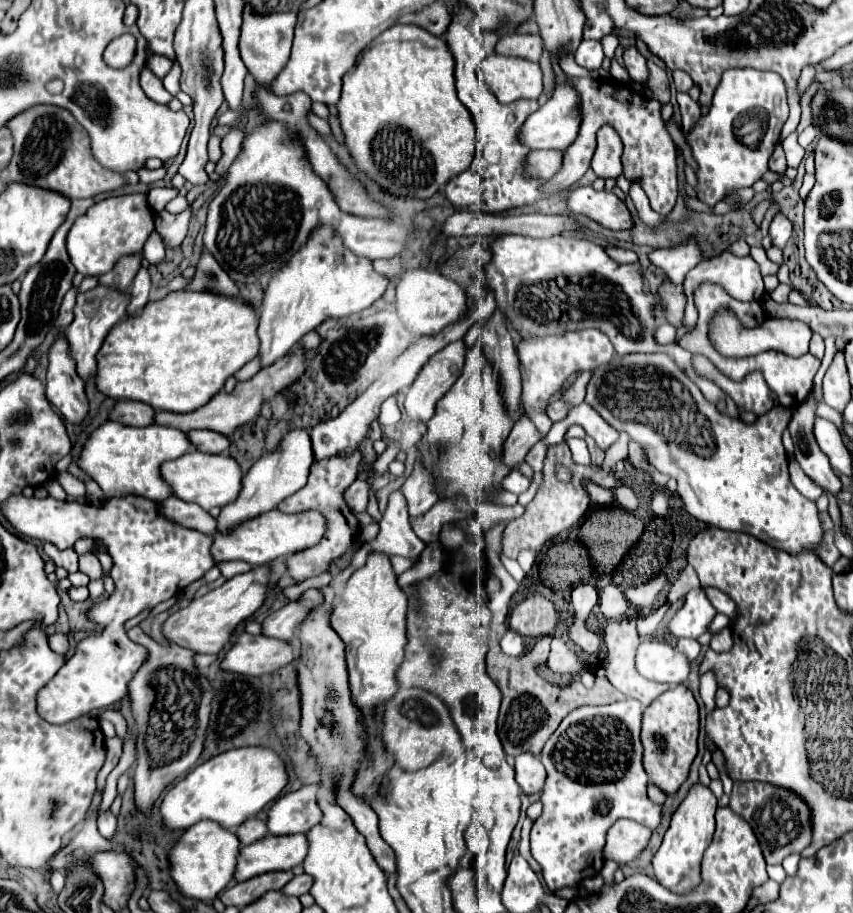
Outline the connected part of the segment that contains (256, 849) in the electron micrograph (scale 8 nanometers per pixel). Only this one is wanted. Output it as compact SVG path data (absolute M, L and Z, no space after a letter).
M265 835L261 841L255 841L239 849L233 879L239 883L271 871L291 871L295 865L303 863L305 855L305 835Z

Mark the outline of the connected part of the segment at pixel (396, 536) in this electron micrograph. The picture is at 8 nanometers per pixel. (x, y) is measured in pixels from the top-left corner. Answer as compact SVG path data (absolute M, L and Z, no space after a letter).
M401 489L393 491L389 495L387 501L387 509L383 513L383 519L379 521L379 535L365 543L353 559L353 565L339 573L333 578L333 585L344 585L349 577L355 571L355 567L361 567L365 563L367 553L373 547L383 547L383 551L391 553L391 555L403 555L403 557L411 557L411 559L419 559L421 551L425 549L425 543L413 533L411 525L409 525L409 511L407 511L407 499L403 499Z

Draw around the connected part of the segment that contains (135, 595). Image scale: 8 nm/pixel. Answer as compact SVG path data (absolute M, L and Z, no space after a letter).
M19 493L11 495L7 503L1 503L1 513L15 533L49 541L59 549L73 547L73 543L83 535L97 537L105 543L113 559L111 579L115 581L115 591L103 603L93 603L91 613L87 611L89 621L103 623L103 633L83 639L77 645L75 655L69 657L59 673L37 693L37 713L53 725L63 725L91 709L109 707L111 703L121 701L127 695L129 681L147 657L147 649L127 636L123 626L125 621L147 607L153 609L161 601L201 579L213 567L209 551L213 539L163 519L155 501L137 495L107 499L103 505L93 507L57 501L53 497L25 497Z

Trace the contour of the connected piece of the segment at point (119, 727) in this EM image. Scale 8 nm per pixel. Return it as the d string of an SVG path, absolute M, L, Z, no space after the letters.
M106 710L100 716L100 718L110 719L111 723L115 726L116 735L125 739L127 735L127 724L124 717L117 711Z

